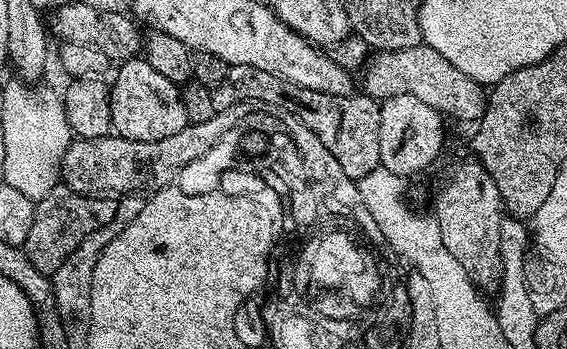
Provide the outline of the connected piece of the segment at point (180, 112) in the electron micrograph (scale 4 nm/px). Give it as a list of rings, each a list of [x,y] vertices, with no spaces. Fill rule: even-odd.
[[[146,58],[125,60],[118,65],[115,81],[110,81],[111,127],[114,135],[124,136],[137,142],[153,142],[169,138],[188,125],[185,102],[180,85],[169,82],[149,66]]]

